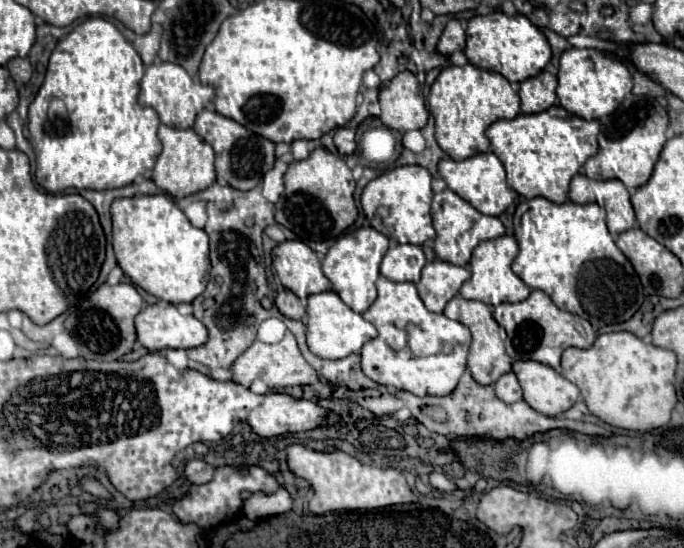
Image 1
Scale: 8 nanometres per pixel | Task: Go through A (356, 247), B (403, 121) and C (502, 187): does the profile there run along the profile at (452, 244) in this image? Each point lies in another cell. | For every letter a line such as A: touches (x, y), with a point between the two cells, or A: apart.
A: apart
B: apart
C: touches (471, 204)

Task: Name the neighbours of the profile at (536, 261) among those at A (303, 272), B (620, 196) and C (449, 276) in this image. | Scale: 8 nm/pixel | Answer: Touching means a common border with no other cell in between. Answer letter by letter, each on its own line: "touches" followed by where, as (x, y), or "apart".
A: apart
B: touches (602, 208)
C: apart

